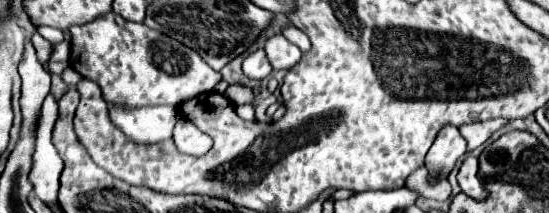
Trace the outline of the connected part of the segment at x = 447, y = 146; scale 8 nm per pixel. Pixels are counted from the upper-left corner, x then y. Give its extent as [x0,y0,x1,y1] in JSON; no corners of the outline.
[425,124,468,182]

